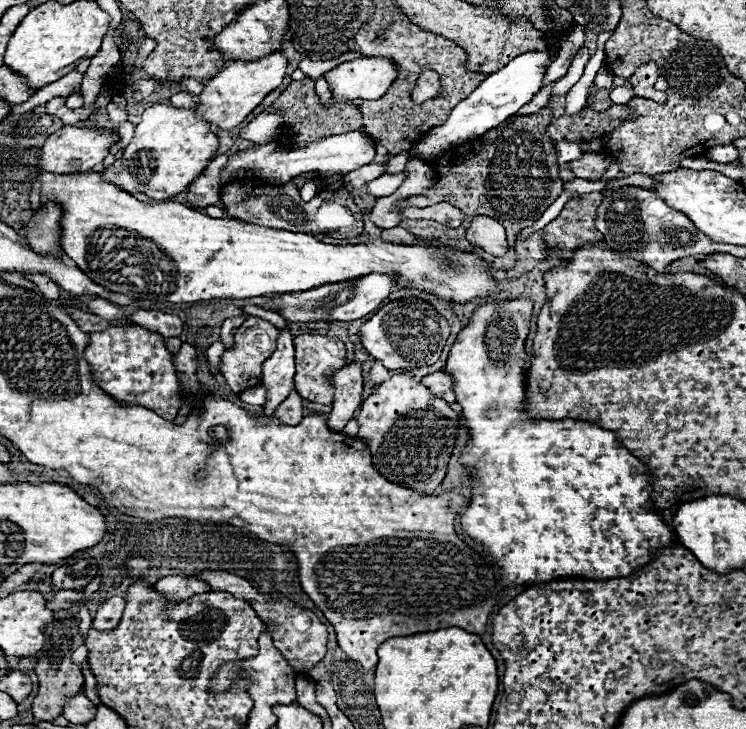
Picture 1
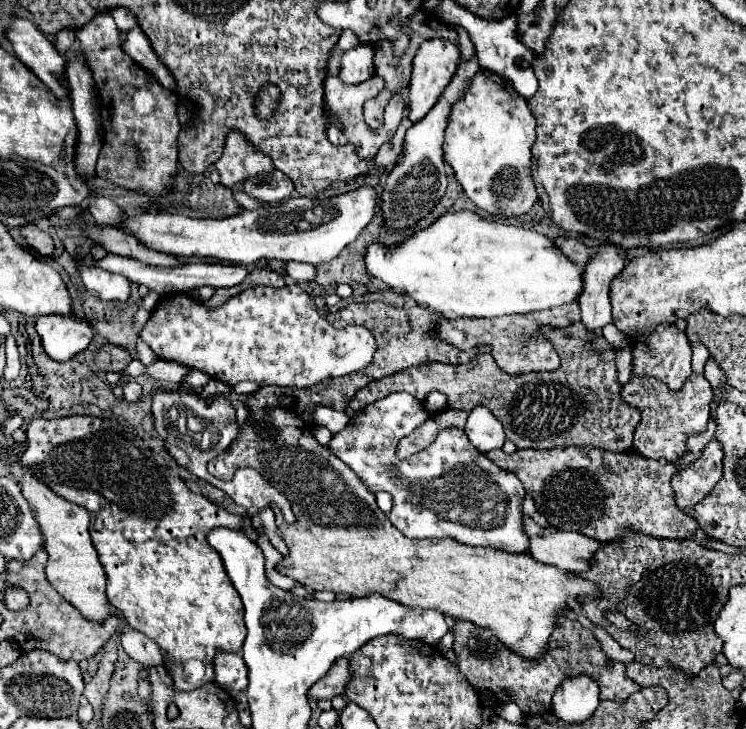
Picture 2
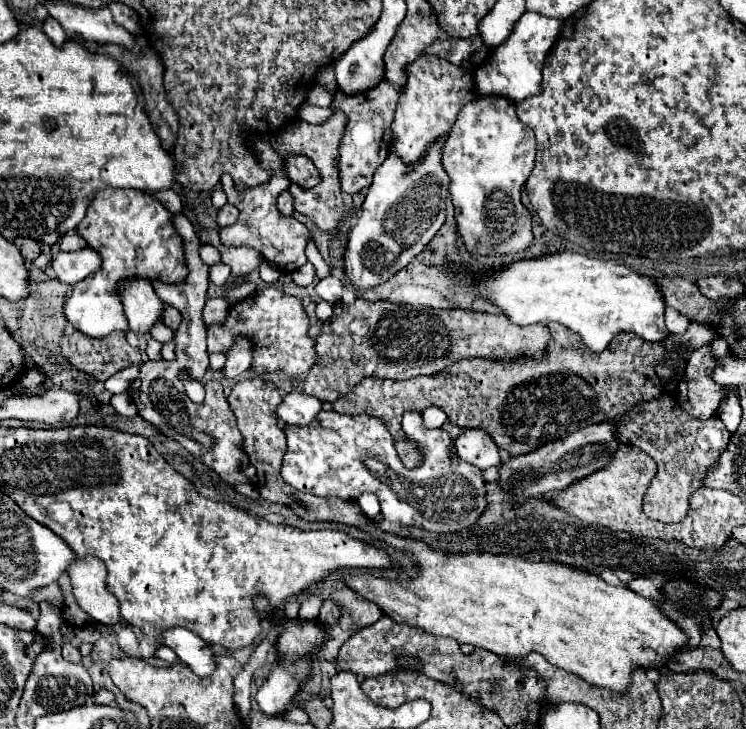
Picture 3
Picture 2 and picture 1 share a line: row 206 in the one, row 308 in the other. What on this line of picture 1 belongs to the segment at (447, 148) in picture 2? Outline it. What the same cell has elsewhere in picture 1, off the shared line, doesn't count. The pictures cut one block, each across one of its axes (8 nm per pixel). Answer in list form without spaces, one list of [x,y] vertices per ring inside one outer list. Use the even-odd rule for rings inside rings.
[[[494,300],[490,304],[482,304],[462,328],[458,334],[454,346],[450,348],[448,360],[446,360],[446,374],[452,374],[452,380],[456,382],[456,402],[462,406],[462,418],[466,420],[470,440],[464,448],[464,454],[468,454],[470,460],[474,462],[474,484],[472,484],[472,500],[468,508],[464,510],[460,518],[462,532],[476,540],[478,544],[488,550],[488,556],[502,568],[502,584],[508,588],[514,586],[534,586],[540,582],[552,582],[556,578],[566,578],[566,576],[578,576],[578,578],[588,578],[588,580],[604,580],[604,578],[626,578],[628,574],[634,574],[634,570],[640,570],[640,566],[646,566],[652,560],[652,554],[660,550],[660,546],[676,546],[678,538],[674,530],[666,526],[666,522],[660,518],[660,514],[652,508],[652,472],[648,466],[644,466],[636,456],[630,454],[630,450],[622,448],[620,438],[612,434],[612,430],[604,430],[596,424],[590,424],[586,420],[536,420],[526,412],[526,398],[524,398],[524,386],[526,386],[526,352],[524,352],[524,342],[530,332],[530,316],[532,316],[532,302],[530,300],[512,300],[512,302],[502,302]]]

